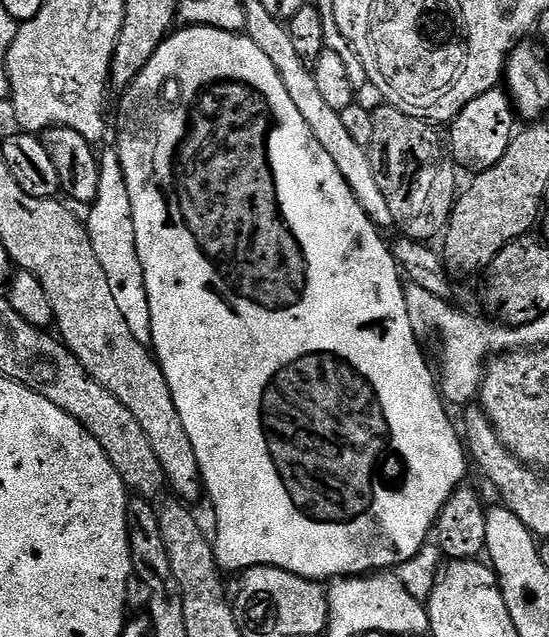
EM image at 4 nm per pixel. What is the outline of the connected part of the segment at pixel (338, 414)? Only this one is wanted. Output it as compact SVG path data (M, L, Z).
M189 25L189 26L187 26L187 27L180 27L180 28L177 28L177 29L176 29L176 30L175 30L175 32L173 32L173 33L172 33L172 34L171 34L171 35L169 35L169 36L167 36L167 37L165 37L165 38L164 38L164 41L163 41L163 42L162 42L162 43L161 43L161 44L160 44L160 46L159 46L159 47L158 47L158 51L154 51L154 55L153 55L153 56L152 56L152 57L151 57L151 58L150 58L150 60L148 60L148 62L147 62L147 63L146 63L146 67L142 67L142 71L141 71L141 73L140 73L140 74L139 74L139 75L137 75L137 78L136 78L136 79L134 79L134 80L133 80L133 81L132 81L132 83L131 83L131 85L129 85L129 86L128 86L128 88L127 88L127 89L125 89L125 90L123 90L123 93L122 93L122 96L121 96L121 97L124 97L124 98L122 98L122 99L121 99L121 101L120 101L120 114L118 114L118 115L117 115L117 117L116 117L116 129L117 129L117 131L118 131L118 132L120 132L120 134L118 134L118 135L117 135L117 137L116 137L116 140L114 140L114 141L115 141L115 144L116 144L116 145L117 145L117 146L118 146L118 150L119 150L119 153L120 153L120 159L121 159L121 165L122 165L122 171L123 171L123 172L124 172L124 173L125 173L125 179L126 179L126 187L128 187L128 188L129 188L129 195L130 195L130 206L131 206L131 207L132 207L132 208L133 208L133 219L134 219L134 235L136 235L136 236L137 236L137 253L138 253L138 259L140 259L140 260L141 260L141 265L142 265L142 271L143 271L143 272L144 272L144 273L145 273L145 287L146 287L146 295L147 295L147 296L148 296L148 297L149 297L149 309L150 309L150 323L151 323L151 324L152 324L152 341L151 341L151 344L150 344L150 345L151 345L151 348L152 348L152 349L153 349L153 350L154 350L154 356L155 356L155 358L156 358L156 360L157 360L157 361L159 361L159 362L160 362L160 370L162 370L162 372L163 372L163 373L164 373L164 374L165 374L165 375L166 375L166 383L167 383L167 384L168 384L168 386L169 386L169 387L170 387L170 395L171 395L171 396L172 396L172 398L173 398L173 399L174 399L174 407L178 407L178 415L179 415L179 416L180 416L180 418L181 418L181 419L182 419L182 427L186 427L186 435L190 435L190 447L194 447L194 455L195 455L195 456L196 456L196 458L197 458L197 459L198 459L198 467L199 467L199 468L200 468L200 480L201 480L201 482L202 482L202 485L203 485L203 488L204 488L204 489L205 489L205 490L206 490L206 497L209 497L209 499L210 499L210 500L212 500L212 509L213 509L213 511L214 511L214 512L216 512L216 537L215 537L215 533L214 533L214 548L215 548L215 551L216 551L216 564L217 564L217 565L219 565L219 566L220 566L220 568L221 568L221 570L224 570L224 571L228 571L228 569L237 569L237 571L243 571L243 570L245 570L245 569L253 569L253 568L254 568L254 567L258 567L258 566L259 566L259 565L269 565L269 566L270 566L270 567L278 567L278 568L279 568L279 569L281 569L281 570L282 570L282 571L290 571L290 572L291 572L291 573L293 573L293 574L294 574L294 575L298 575L298 576L299 576L299 577L304 577L304 578L306 578L306 580L308 580L308 581L315 581L315 582L317 582L317 583L328 583L328 582L331 582L331 581L332 581L332 580L333 580L333 579L339 579L339 578L341 578L341 577L358 577L358 576L361 576L361 575L371 575L371 574L373 574L373 573L375 573L375 572L377 572L377 571L392 571L392 570L395 570L395 569L396 569L396 568L397 568L397 567L399 567L399 566L400 566L400 565L401 565L401 564L402 564L402 563L406 563L406 562L407 562L407 561L409 561L409 560L410 560L410 559L414 559L414 555L418 555L418 551L419 551L419 550L420 550L420 549L423 549L423 548L425 548L425 545L426 545L426 542L427 542L427 541L424 541L424 540L426 540L426 539L427 539L427 537L428 537L428 540L429 540L429 537L430 537L430 534L431 534L431 533L432 533L432 532L433 532L433 529L434 529L434 526L435 526L435 524L436 524L436 520L437 520L437 519L438 519L438 515L439 515L439 514L440 514L440 512L441 512L441 511L442 511L442 507L443 507L443 506L444 506L444 504L445 504L445 503L446 503L446 499L450 499L450 495L451 495L451 494L452 494L452 493L453 493L453 491L454 491L454 490L456 490L456 489L458 489L458 488L461 488L461 485L462 485L462 482L463 482L463 481L460 481L460 480L462 480L462 479L463 479L463 477L464 477L464 476L466 476L466 475L467 475L467 473L468 473L468 469L469 469L469 470L470 470L470 461L469 461L469 458L468 458L468 457L467 457L467 456L466 456L466 445L465 445L465 442L464 442L464 441L463 441L463 440L462 440L462 437L461 437L461 434L460 434L460 433L459 433L459 432L458 432L458 429L457 429L457 426L456 426L456 429L455 429L455 427L454 427L454 426L452 426L452 421L451 421L451 419L450 419L450 418L448 418L448 413L447 413L447 411L448 411L448 412L449 412L449 410L448 410L448 409L447 409L447 408L446 408L446 402L445 402L445 400L444 400L444 398L443 398L443 396L442 396L442 394L441 394L441 392L440 392L440 390L439 390L439 388L438 388L438 377L437 377L437 374L436 374L436 373L435 373L435 372L434 372L434 369L433 369L433 366L432 366L432 369L431 369L431 367L430 367L430 366L428 366L428 361L427 361L427 359L426 359L426 358L424 358L424 353L423 353L423 351L422 351L422 350L420 350L420 341L419 341L419 339L418 339L418 338L416 338L416 337L419 337L419 336L418 336L418 330L417 330L417 329L416 329L416 328L415 328L415 327L414 327L414 326L412 326L412 320L411 320L411 319L410 319L410 311L409 311L409 310L408 310L408 308L407 308L407 307L406 307L406 295L405 295L405 294L404 294L404 290L405 290L405 288L406 288L406 285L405 285L405 282L404 282L404 281L403 281L403 280L402 280L402 270L401 270L401 268L400 268L400 266L399 266L399 265L397 265L397 263L396 263L396 258L395 258L395 257L393 257L393 256L392 256L392 251L391 251L391 248L390 248L390 245L389 245L389 242L388 242L388 241L387 241L387 240L386 240L386 241L385 241L385 242L384 242L384 241L383 241L383 239L382 239L382 238L380 238L380 236L382 236L382 233L381 233L381 230L380 230L380 229L379 229L379 228L378 228L378 227L377 227L377 225L376 225L376 224L374 224L374 223L373 223L373 222L372 222L372 220L370 220L370 219L369 219L369 217L368 217L368 216L367 216L367 215L366 215L366 211L362 211L362 207L361 207L361 206L360 206L360 204L359 204L359 203L358 203L358 199L354 199L354 195L353 195L353 194L352 194L352 192L351 192L351 191L350 191L350 187L349 187L349 186L348 186L348 184L347 184L347 183L346 183L346 179L342 179L342 171L338 171L338 167L334 167L334 159L330 159L330 155L326 155L326 151L325 151L325 150L324 150L324 149L323 149L323 148L322 148L322 143L318 143L318 139L314 139L314 131L310 131L310 127L306 127L306 119L302 119L302 115L301 115L301 113L300 113L300 112L299 112L299 111L298 111L298 107L294 107L294 102L292 102L292 101L291 101L291 100L290 100L290 95L289 95L289 93L287 93L287 91L286 91L286 86L284 86L284 85L283 85L283 84L282 84L282 78L281 78L281 77L280 77L280 76L278 76L278 70L276 70L276 69L275 69L275 68L274 68L274 63L270 63L270 59L269 59L269 57L267 57L267 56L266 56L266 55L265 55L265 53L263 53L263 52L262 52L262 51L261 51L261 49L259 49L259 47L258 47L258 43L254 43L254 42L253 42L253 41L251 41L251 39L249 39L249 38L248 38L248 36L246 36L246 35L245 35L245 34L244 34L244 33L231 33L231 32L230 32L230 31L222 31L222 30L221 30L221 29L215 29L215 28L214 28L214 27L206 27L206 26L205 26L205 25Z

